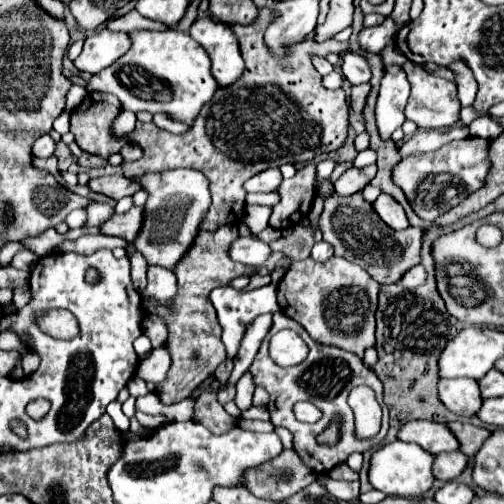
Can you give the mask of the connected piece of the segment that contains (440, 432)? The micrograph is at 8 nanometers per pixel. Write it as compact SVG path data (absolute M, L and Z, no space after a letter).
M436 421L406 423L398 431L398 439L408 441L408 443L416 443L432 455L442 453L442 451L456 451L458 449L456 437L448 431L448 427L444 423L436 423Z

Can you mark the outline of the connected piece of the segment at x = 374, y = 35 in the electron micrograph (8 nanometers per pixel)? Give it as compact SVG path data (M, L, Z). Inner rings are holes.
M388 17L382 25L372 29L362 29L358 35L360 49L366 53L380 53L388 43L394 43L394 37L400 27L396 27L396 21Z

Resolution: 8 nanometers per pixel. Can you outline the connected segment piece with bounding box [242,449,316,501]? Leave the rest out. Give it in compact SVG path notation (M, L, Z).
M284 449L276 459L270 459L252 471L244 471L242 487L260 499L280 501L304 489L306 483L312 483L314 475L314 471L300 463L292 449Z

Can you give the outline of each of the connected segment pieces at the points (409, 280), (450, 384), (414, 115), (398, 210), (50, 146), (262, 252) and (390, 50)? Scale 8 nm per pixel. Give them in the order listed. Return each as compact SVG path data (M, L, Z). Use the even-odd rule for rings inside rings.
M416 265L416 267L408 269L408 271L402 275L400 285L404 285L404 287L418 287L418 285L424 283L424 279L426 279L424 267L422 267L422 265Z
M440 379L438 395L452 413L464 417L476 415L482 405L476 379Z
M408 61L408 81L412 85L412 93L410 93L410 99L406 105L406 119L412 119L422 129L450 129L460 121L462 105L458 101L456 85L452 81L430 75L412 61Z
M382 193L374 203L372 203L374 211L380 215L380 219L392 227L392 229L404 229L404 227L410 227L408 223L408 217L402 209L402 205L388 193Z
M40 135L32 145L34 157L50 157L54 153L54 149L56 149L56 143L50 135Z
M254 235L238 237L230 247L230 257L244 265L264 265L270 259L270 245Z
M386 47L386 49L380 53L380 57L382 57L384 67L390 67L390 65L404 67L404 63L408 61L408 59L404 59L404 55L402 55L402 51L400 51L398 47Z

